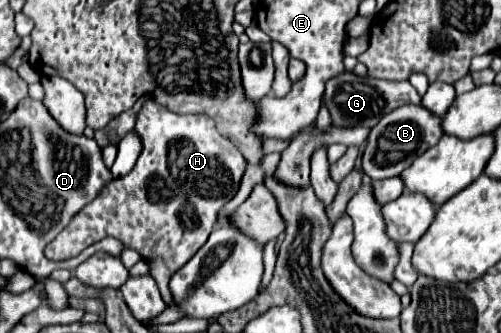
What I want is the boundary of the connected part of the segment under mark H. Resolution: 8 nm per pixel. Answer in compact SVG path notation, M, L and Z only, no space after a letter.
M145 100L137 114L137 122L135 122L133 130L139 134L141 146L143 146L133 170L127 176L115 178L113 182L109 182L103 188L103 192L91 204L87 204L69 222L69 226L45 248L45 256L49 260L67 260L67 258L83 252L87 246L91 246L107 236L113 236L113 238L121 240L127 248L135 248L145 260L153 260L153 262L149 262L151 276L155 278L165 304L175 306L175 302L171 302L169 278L179 268L183 268L189 262L189 258L193 258L195 252L207 242L207 238L217 222L219 210L237 194L241 176L247 168L247 162L245 162L243 154L227 138L223 138L217 132L215 122L211 118L207 118L205 114L175 114L169 108L165 108L153 100Z

